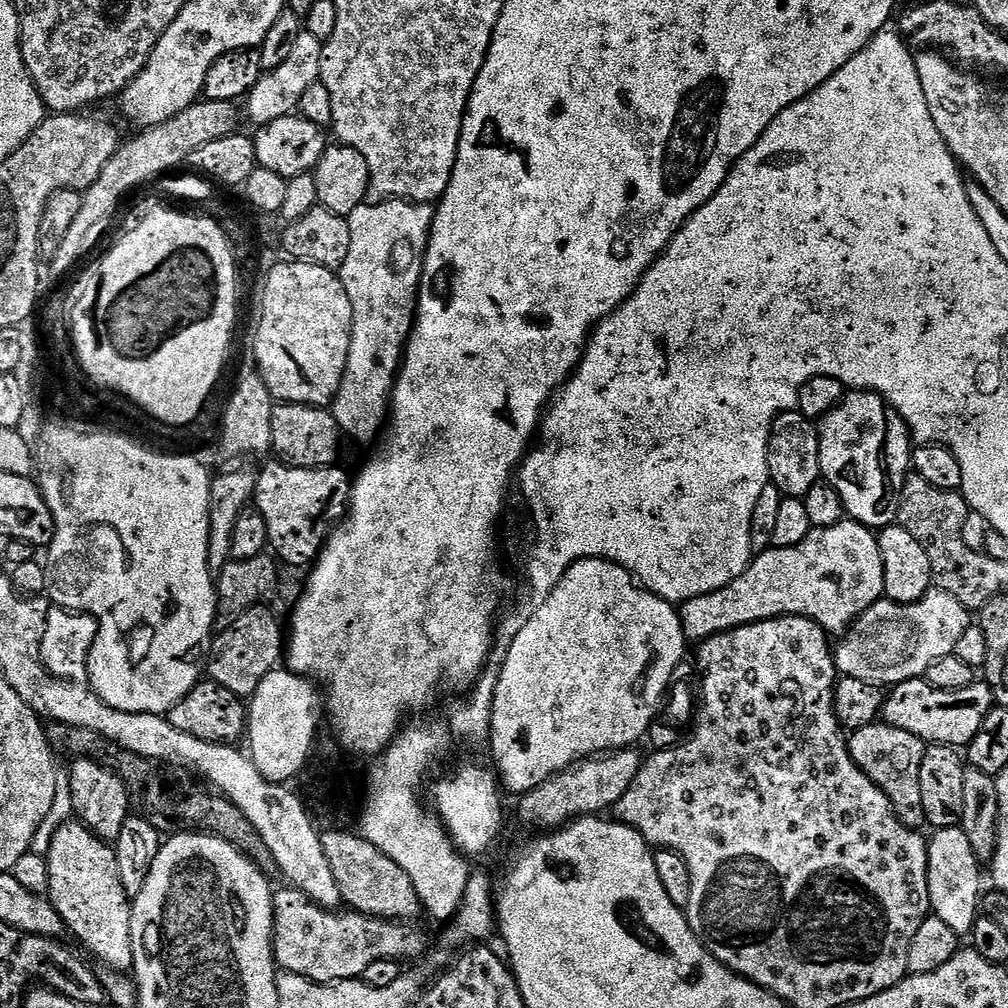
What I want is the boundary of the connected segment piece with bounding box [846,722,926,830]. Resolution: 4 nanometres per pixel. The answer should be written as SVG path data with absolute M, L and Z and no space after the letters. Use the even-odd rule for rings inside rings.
M877 722L855 729L847 737L846 747L857 768L866 773L890 798L896 817L908 828L919 829L919 824L925 823L922 790L918 786L920 763L926 751L924 741L914 734L906 734L906 730L898 730L889 724Z

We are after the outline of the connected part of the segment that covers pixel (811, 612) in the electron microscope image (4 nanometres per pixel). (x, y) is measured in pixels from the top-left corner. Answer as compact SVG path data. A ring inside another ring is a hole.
M841 522L830 526L829 528L818 528L809 532L808 537L803 540L798 546L793 548L773 548L769 547L768 551L759 553L755 557L756 561L745 570L744 573L733 575L732 579L729 580L728 585L725 588L720 589L718 592L711 592L705 596L699 596L693 600L686 600L683 604L679 605L678 617L679 617L679 628L683 633L685 641L692 642L703 642L709 640L712 636L717 636L720 632L729 632L732 628L740 628L743 624L753 624L759 620L773 620L779 616L804 616L807 620L814 620L821 628L824 629L825 633L832 634L843 634L848 631L853 620L857 616L862 615L867 608L871 608L873 604L877 603L881 599L882 592L879 587L872 588L872 583L877 583L878 580L878 556L875 551L868 552L867 544L874 540L873 533L869 529L865 528L863 524L857 524L855 522Z

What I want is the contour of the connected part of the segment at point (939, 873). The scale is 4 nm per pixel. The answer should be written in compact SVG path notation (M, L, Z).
M945 828L928 840L928 903L931 911L950 930L958 934L971 933L982 904L982 887L976 881L978 871L976 856L970 850L970 842L963 828Z

